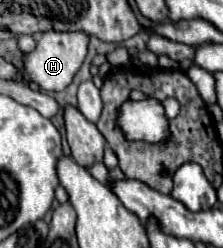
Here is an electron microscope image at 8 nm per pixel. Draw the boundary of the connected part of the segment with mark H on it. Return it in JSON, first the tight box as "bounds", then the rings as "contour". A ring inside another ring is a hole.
{"bounds":[19,32,88,92],"contour":[[[44,32],[38,38],[36,50],[24,56],[24,64],[19,72],[26,83],[36,82],[46,92],[60,92],[72,82],[74,74],[80,70],[84,58],[86,58],[86,50],[88,50],[88,36],[86,34],[80,34],[80,32],[72,32],[72,34]]]}

